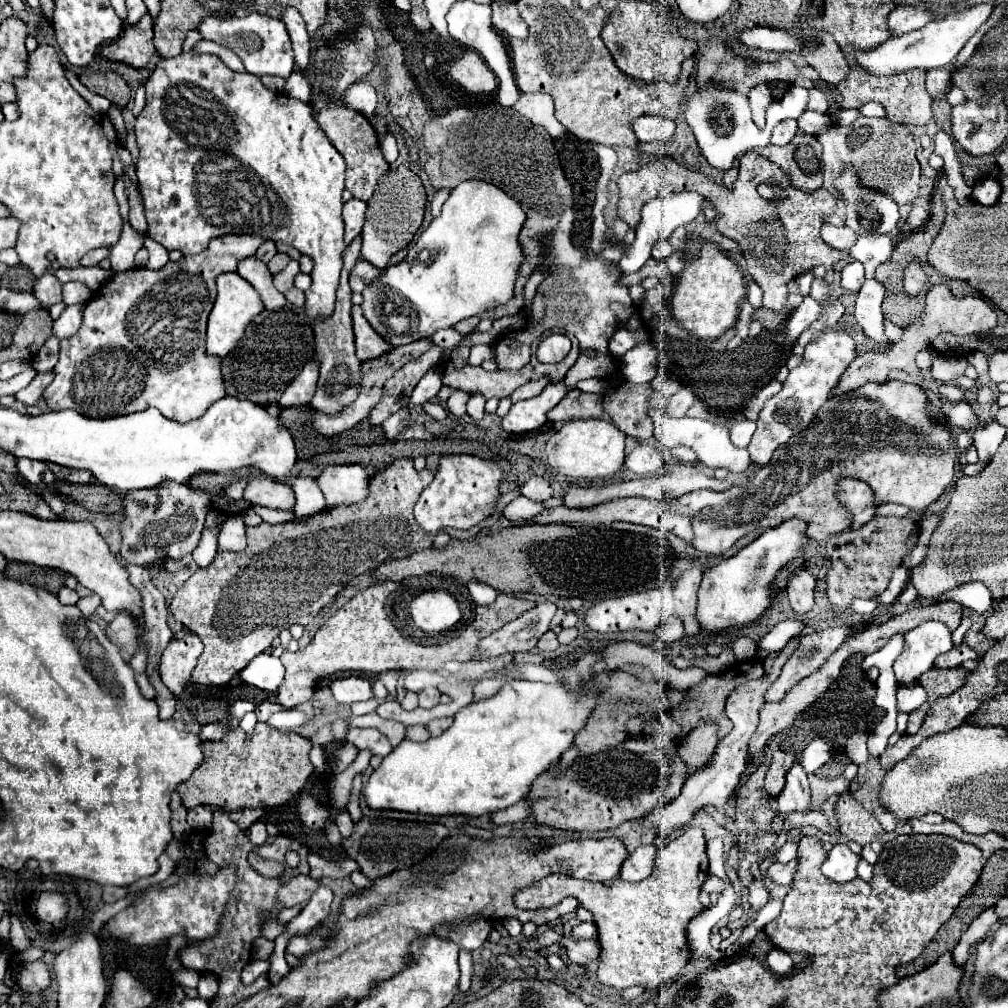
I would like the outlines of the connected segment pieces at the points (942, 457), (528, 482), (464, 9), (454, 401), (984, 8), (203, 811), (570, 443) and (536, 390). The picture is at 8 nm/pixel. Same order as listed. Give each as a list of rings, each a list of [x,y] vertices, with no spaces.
[[[888,380],[884,384],[864,384],[862,388],[830,398],[814,416],[814,422],[802,434],[796,434],[778,448],[778,462],[766,464],[742,486],[734,486],[724,492],[714,490],[696,490],[676,500],[676,506],[692,518],[694,542],[692,546],[706,554],[724,554],[738,538],[750,534],[756,528],[768,530],[780,526],[790,518],[802,518],[808,528],[806,534],[812,540],[824,542],[832,534],[844,532],[850,528],[850,516],[844,506],[834,498],[836,482],[844,476],[864,480],[872,486],[878,504],[894,502],[904,504],[914,512],[924,512],[938,496],[950,488],[954,482],[954,464],[956,464],[956,446],[952,444],[950,430],[938,424],[926,410],[926,396],[914,384],[904,384]]]
[[[528,476],[526,480],[520,482],[520,492],[534,502],[542,502],[552,496],[552,486],[542,476]]]
[[[454,2],[450,12],[446,14],[446,22],[448,22],[448,34],[458,40],[460,44],[468,46],[468,48],[474,48],[482,58],[484,62],[492,68],[492,72],[496,74],[498,78],[498,102],[500,106],[504,108],[512,108],[514,102],[518,100],[520,96],[520,90],[518,86],[514,84],[514,76],[512,76],[512,68],[510,68],[510,60],[508,60],[508,52],[506,52],[506,46],[504,46],[504,40],[502,36],[492,28],[492,22],[490,22],[490,6],[488,4],[478,4],[478,2]]]
[[[454,390],[452,396],[450,396],[448,402],[446,402],[446,410],[448,410],[450,414],[454,414],[456,418],[460,418],[460,416],[466,414],[466,400],[468,400],[468,392],[464,392],[464,390]]]
[[[986,2],[986,4],[978,4],[978,6],[972,6],[972,8],[966,8],[962,12],[948,14],[944,18],[936,18],[936,20],[928,22],[924,28],[920,28],[920,30],[914,30],[914,32],[898,36],[898,38],[890,38],[888,42],[884,42],[882,46],[874,48],[872,52],[856,52],[856,60],[868,72],[884,74],[884,76],[906,72],[910,68],[924,68],[924,70],[944,68],[944,66],[954,62],[954,58],[964,48],[964,44],[990,18],[992,10],[994,10],[994,4]]]
[[[192,808],[188,810],[188,824],[192,828],[210,828],[212,822],[212,812],[208,808]]]
[[[570,420],[546,442],[548,464],[568,478],[610,478],[624,466],[624,438],[626,436],[606,420]]]
[[[550,376],[538,378],[538,380],[534,380],[534,382],[528,382],[528,384],[520,386],[518,390],[514,390],[510,398],[512,398],[512,402],[518,402],[518,400],[524,400],[524,398],[538,396],[538,394],[544,390],[544,386],[548,386],[548,384],[550,384]]]

